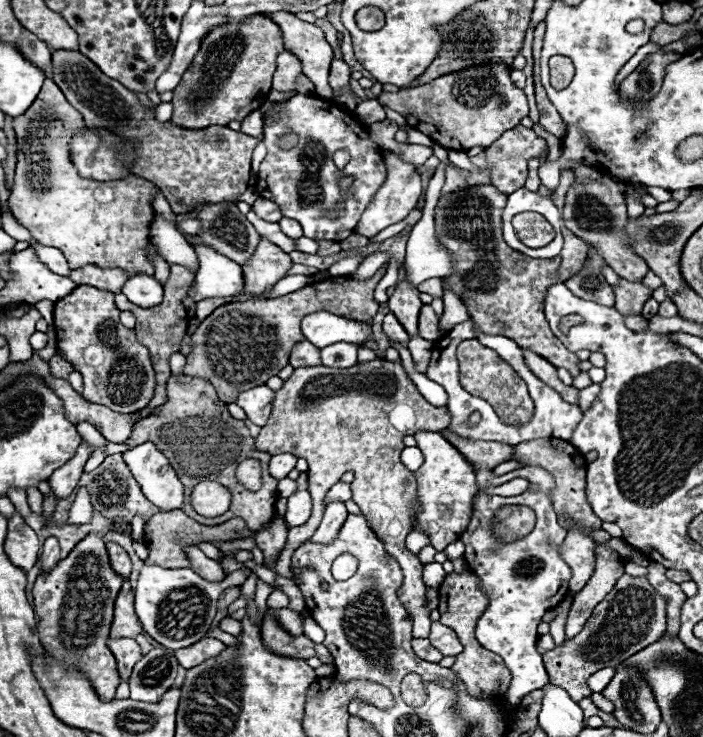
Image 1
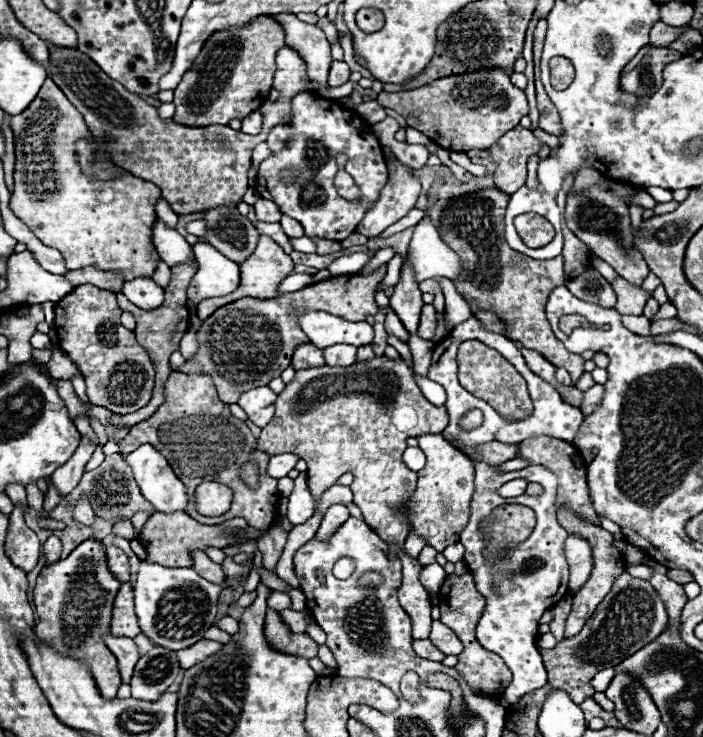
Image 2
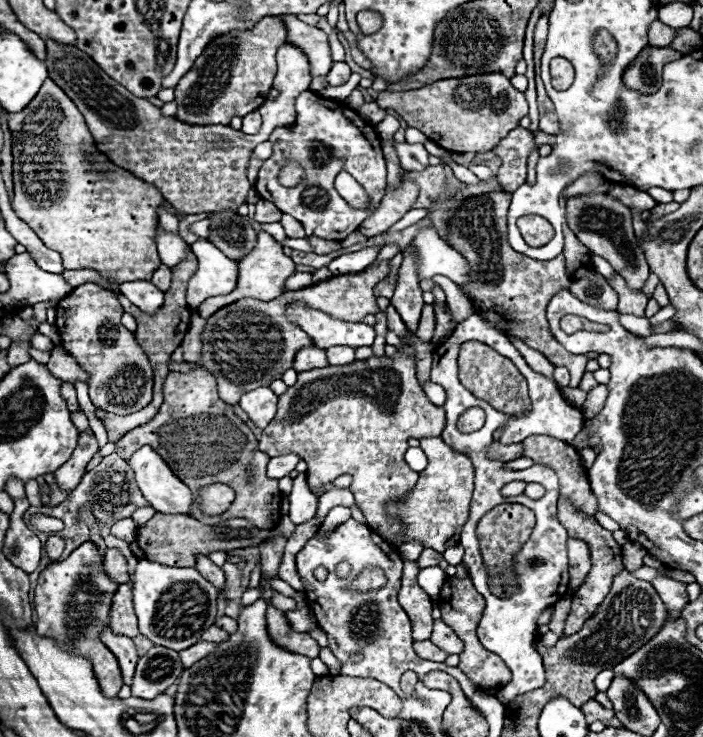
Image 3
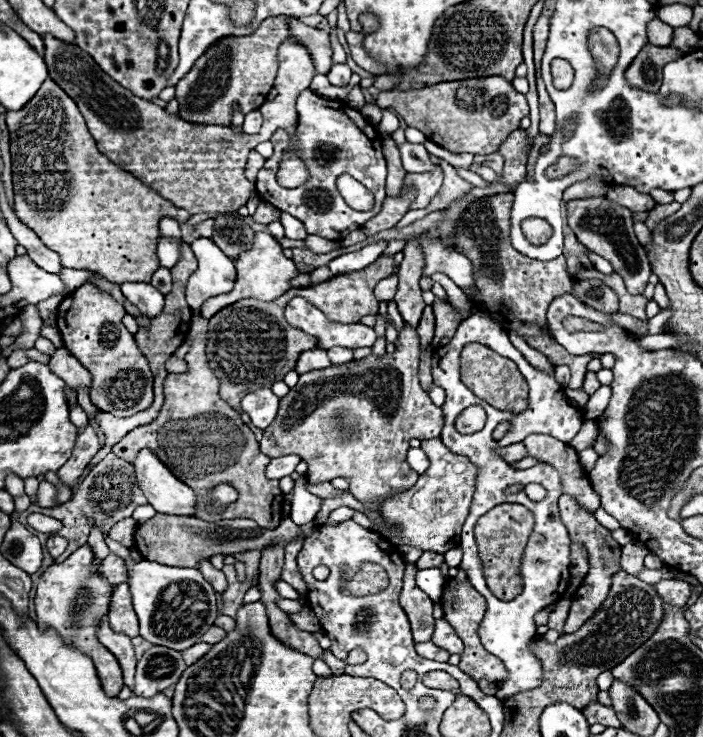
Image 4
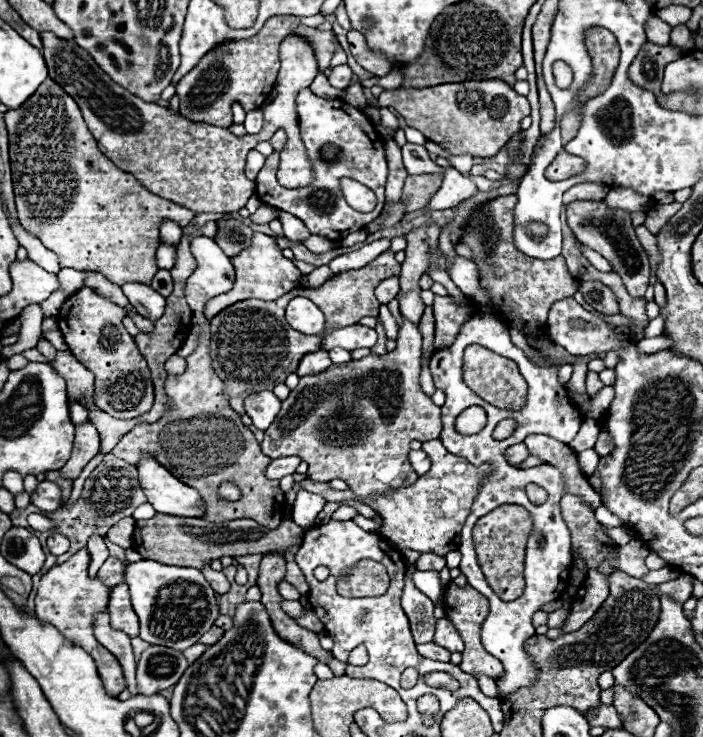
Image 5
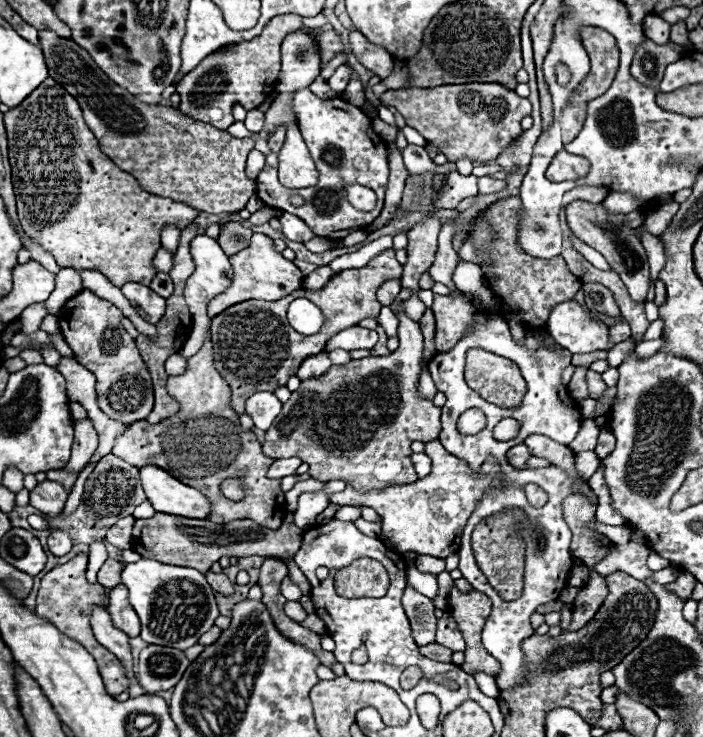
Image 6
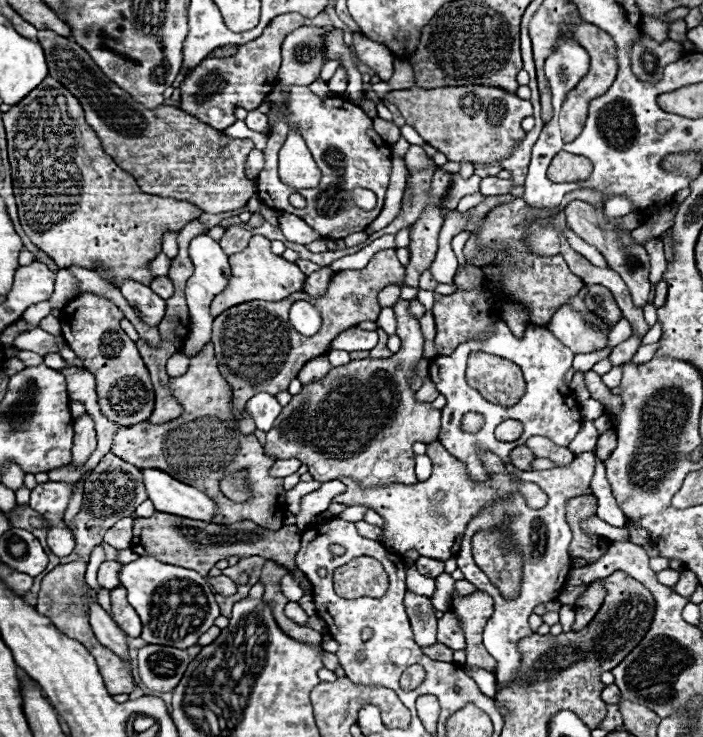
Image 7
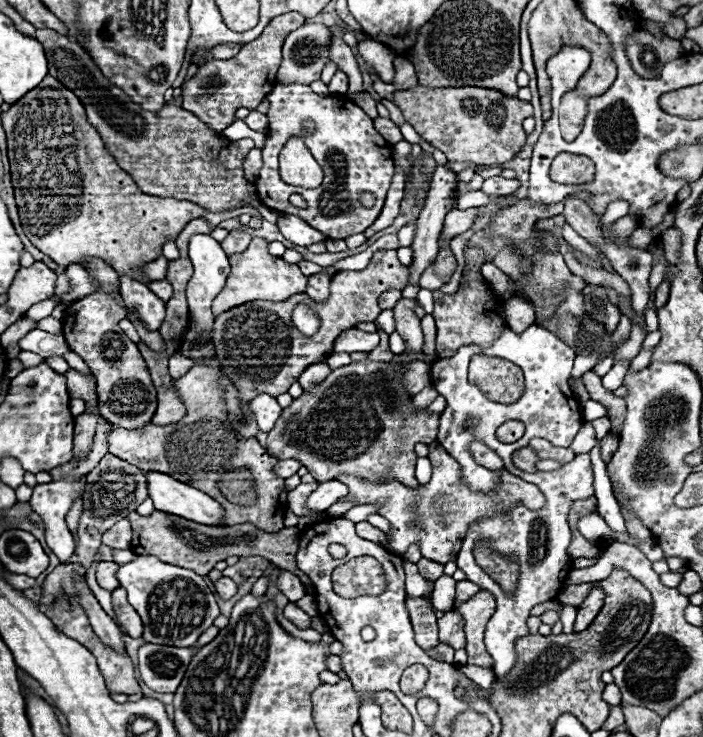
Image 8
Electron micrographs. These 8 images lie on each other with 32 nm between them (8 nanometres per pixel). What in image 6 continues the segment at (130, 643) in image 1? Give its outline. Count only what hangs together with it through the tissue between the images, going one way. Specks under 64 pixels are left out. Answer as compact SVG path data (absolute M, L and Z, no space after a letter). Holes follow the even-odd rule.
M94 608L90 622L92 622L92 630L94 630L96 640L102 646L106 646L112 654L116 654L122 660L122 664L126 666L126 672L130 678L130 698L144 694L136 678L134 678L134 672L132 672L132 654L130 654L130 646L128 646L128 636L122 630L114 628L110 614L104 608Z

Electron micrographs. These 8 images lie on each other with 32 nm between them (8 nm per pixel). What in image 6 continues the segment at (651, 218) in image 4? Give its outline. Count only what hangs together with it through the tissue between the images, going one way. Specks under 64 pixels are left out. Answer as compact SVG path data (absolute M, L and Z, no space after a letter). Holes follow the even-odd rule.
M670 202L670 204L662 204L662 208L658 206L656 210L652 210L648 216L646 216L646 222L644 222L644 228L652 234L652 236L660 236L672 222L674 214L678 212L680 204L678 202Z

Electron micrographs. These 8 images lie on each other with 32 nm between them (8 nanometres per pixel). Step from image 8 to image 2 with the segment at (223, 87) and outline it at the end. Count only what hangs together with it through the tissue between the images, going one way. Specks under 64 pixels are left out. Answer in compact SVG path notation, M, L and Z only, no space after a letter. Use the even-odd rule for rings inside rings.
M262 16L254 20L248 28L228 28L212 34L210 40L204 44L200 56L194 60L194 68L184 74L178 88L174 90L174 122L186 126L226 126L232 118L244 118L250 112L258 110L272 90L272 78L276 72L274 58L282 46L284 28L272 16ZM238 70L242 72L240 78L244 80L234 80L238 78L234 72Z

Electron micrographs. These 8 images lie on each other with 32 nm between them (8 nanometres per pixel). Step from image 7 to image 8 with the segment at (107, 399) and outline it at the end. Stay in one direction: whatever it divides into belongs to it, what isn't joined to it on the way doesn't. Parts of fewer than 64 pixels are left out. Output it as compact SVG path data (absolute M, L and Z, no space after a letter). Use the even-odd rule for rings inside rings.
M87 257L82 267L102 284L104 290L88 294L68 306L62 320L64 338L70 350L82 356L82 360L96 376L100 416L116 428L144 428L152 422L152 416L156 412L156 388L150 380L150 372L142 360L138 346L118 328L118 322L126 318L126 310L114 298L114 294L118 292L118 274L97 257Z

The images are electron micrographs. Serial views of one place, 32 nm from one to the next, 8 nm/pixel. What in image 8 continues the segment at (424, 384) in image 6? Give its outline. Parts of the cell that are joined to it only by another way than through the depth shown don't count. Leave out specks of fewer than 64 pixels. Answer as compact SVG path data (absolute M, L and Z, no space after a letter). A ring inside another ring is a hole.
M430 384L430 386L424 388L422 392L418 392L412 400L414 400L414 406L416 406L416 408L426 408L426 406L430 406L430 402L432 402L436 396L438 396L438 392L436 392L434 386Z

